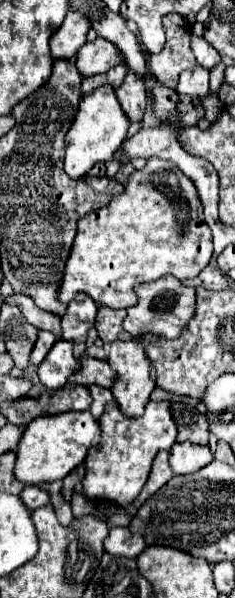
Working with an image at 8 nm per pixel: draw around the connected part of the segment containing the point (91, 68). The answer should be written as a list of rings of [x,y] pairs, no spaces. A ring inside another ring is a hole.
[[[97,37],[95,41],[89,41],[79,49],[75,57],[75,67],[81,77],[93,77],[109,71],[113,65],[117,65],[117,61],[123,61],[121,51],[103,37]]]

